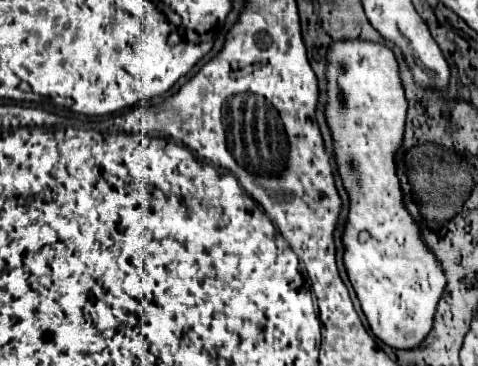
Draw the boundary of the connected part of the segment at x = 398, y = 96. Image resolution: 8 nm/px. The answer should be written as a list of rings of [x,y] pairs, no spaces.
[[[338,41],[330,47],[326,119],[334,139],[338,171],[350,195],[350,215],[344,231],[346,271],[376,337],[380,337],[390,347],[412,349],[420,345],[420,341],[432,327],[432,317],[436,313],[436,305],[444,291],[446,279],[436,257],[426,249],[424,241],[420,239],[420,225],[410,219],[408,211],[402,205],[402,191],[400,181],[396,177],[394,153],[402,143],[406,97],[398,77],[396,57],[388,47],[368,41]]]

